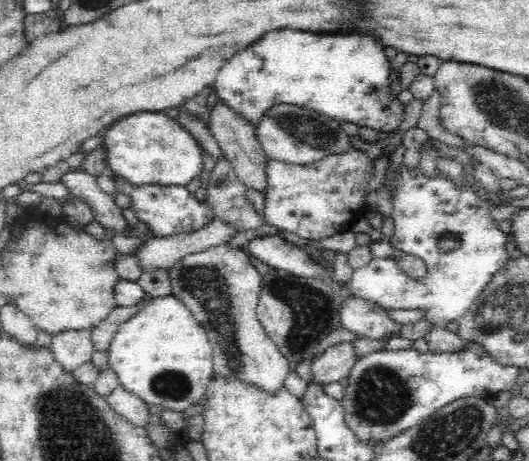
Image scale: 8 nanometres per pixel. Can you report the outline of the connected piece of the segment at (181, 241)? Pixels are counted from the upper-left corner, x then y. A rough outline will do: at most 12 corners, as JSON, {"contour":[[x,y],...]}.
{"contour":[[216,217],[202,229],[154,237],[134,253],[140,268],[170,271],[180,257],[228,245],[236,226]]}

